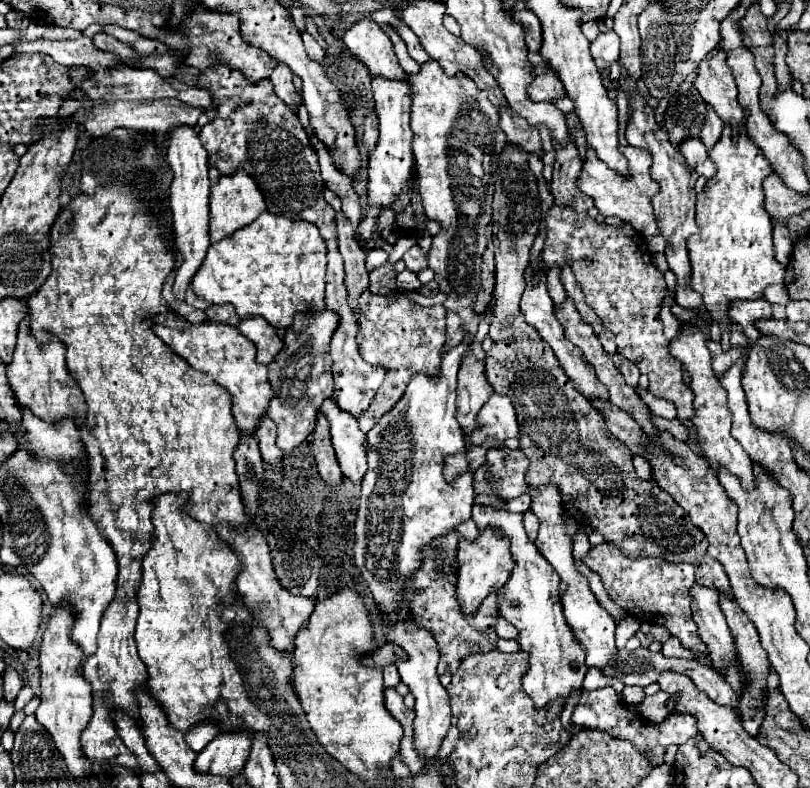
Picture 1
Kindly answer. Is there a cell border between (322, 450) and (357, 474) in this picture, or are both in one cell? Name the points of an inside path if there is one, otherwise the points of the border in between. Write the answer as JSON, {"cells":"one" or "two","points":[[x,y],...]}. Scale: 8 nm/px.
{"cells":"two","points":[[318,413],[324,415],[328,420],[331,442],[339,461],[339,466],[346,477]]}

